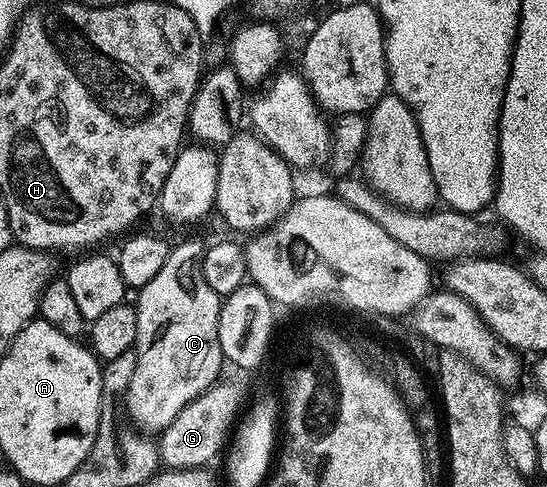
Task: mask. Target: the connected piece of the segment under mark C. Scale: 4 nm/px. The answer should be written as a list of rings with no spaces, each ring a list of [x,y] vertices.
[[[185,240],[176,249],[170,251],[167,262],[163,262],[163,270],[147,282],[136,293],[135,307],[139,318],[137,343],[135,351],[135,374],[131,374],[131,382],[123,397],[123,408],[141,428],[160,434],[167,425],[181,413],[197,396],[214,387],[218,383],[217,375],[221,372],[223,357],[219,346],[219,314],[222,297],[207,286],[201,273],[201,258],[205,255],[206,245],[197,240]]]

